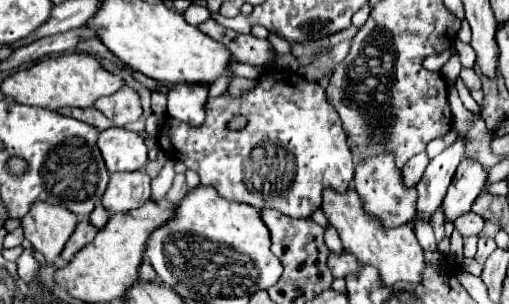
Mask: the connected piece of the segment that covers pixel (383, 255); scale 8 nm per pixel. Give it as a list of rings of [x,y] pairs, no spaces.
[[[353,188],[347,190],[345,194],[325,190],[321,210],[325,212],[331,226],[339,232],[343,248],[349,254],[355,254],[355,258],[359,258],[361,264],[369,264],[369,266],[375,266],[379,270],[379,280],[383,282],[383,286],[391,288],[393,284],[397,284],[401,280],[413,282],[413,284],[423,282],[425,252],[419,246],[415,232],[409,224],[403,224],[403,226],[397,226],[391,230],[383,230],[375,218],[371,218],[369,214],[363,212],[361,200]]]

